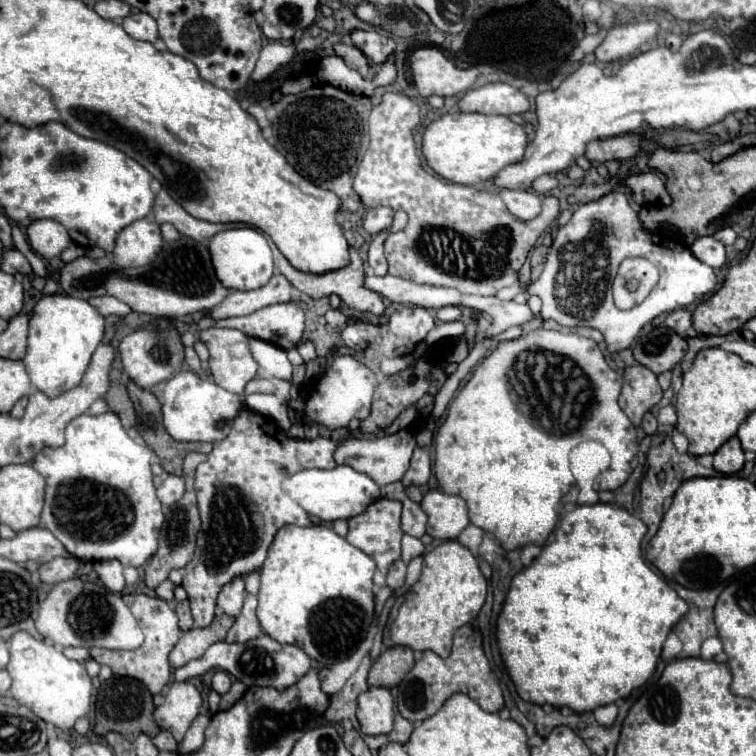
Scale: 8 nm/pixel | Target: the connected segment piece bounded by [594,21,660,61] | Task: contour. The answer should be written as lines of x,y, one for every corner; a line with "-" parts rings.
640,21
612,27
604,43
594,51
600,61
614,61
632,55
640,45
654,41
658,35
658,21

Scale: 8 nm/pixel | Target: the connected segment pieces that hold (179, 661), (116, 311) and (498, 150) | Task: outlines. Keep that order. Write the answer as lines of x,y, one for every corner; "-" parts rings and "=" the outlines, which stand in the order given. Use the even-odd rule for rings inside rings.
220,613
208,627
194,627
186,631
170,653
170,665
176,669
176,667
186,665
192,659
200,659
212,643
224,641
232,621
234,619
230,615
=
104,295
104,297
92,297
92,299
88,299
88,303
92,307
96,307
104,317
110,317
110,315
126,317
132,311
126,303
118,301
116,297
108,297
108,295
=
450,111
432,121
424,131
422,153
428,165
444,179
460,185
474,185
492,179
500,169
524,159
528,135
522,125
504,115

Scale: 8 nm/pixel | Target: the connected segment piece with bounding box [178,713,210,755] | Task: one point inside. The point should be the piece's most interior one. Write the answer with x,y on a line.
194,738

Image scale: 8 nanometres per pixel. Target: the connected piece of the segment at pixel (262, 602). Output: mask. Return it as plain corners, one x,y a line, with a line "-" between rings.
284,525
260,569
258,621
276,641
300,645
322,665
350,657
366,639
374,613
372,575
376,563
326,525

